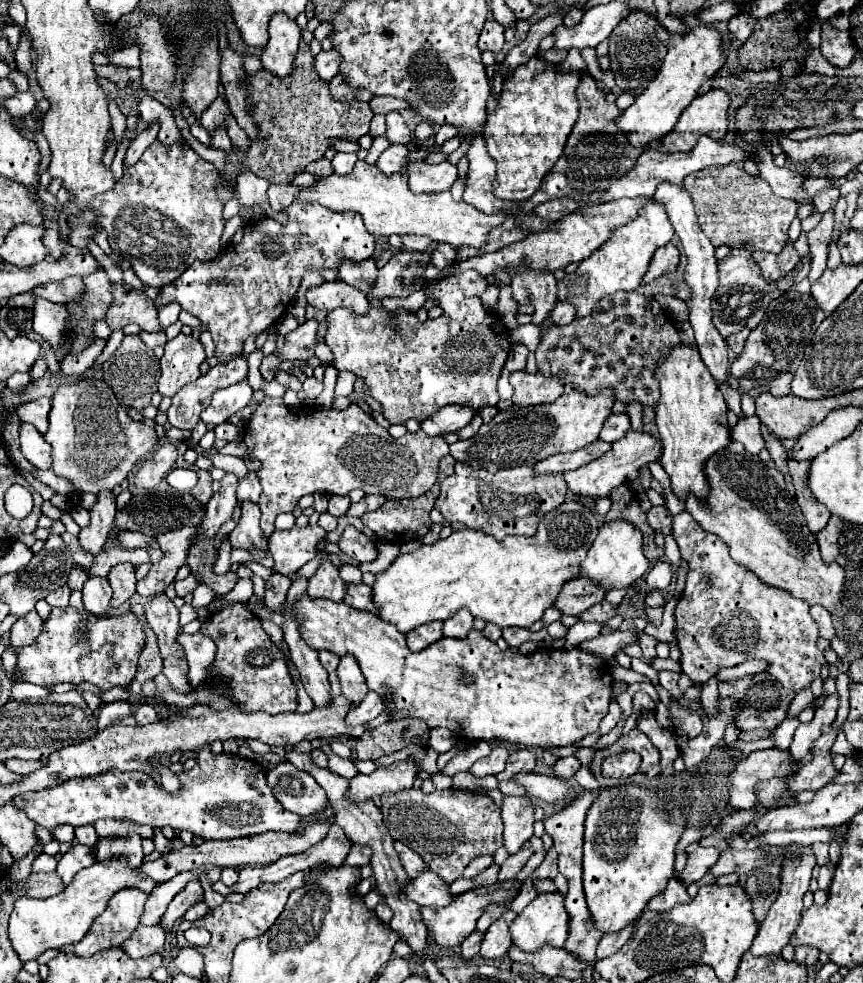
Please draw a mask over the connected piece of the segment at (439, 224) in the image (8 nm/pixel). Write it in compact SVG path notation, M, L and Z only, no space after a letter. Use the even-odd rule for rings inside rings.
M357 161L355 169L349 175L331 175L325 179L315 179L315 183L303 187L295 195L295 199L319 203L323 207L329 207L331 211L355 211L363 217L367 231L377 239L389 237L393 233L415 233L429 235L437 243L449 243L453 247L483 247L487 233L505 221L505 213L485 215L463 201L453 201L449 191L439 195L413 195L409 191L405 175L395 173L387 177L377 165L369 165L365 161Z

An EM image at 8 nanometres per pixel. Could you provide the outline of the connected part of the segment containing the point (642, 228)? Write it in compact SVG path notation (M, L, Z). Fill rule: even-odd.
M657 201L647 203L639 211L639 217L635 221L629 221L627 225L615 229L613 239L609 239L601 249L597 249L587 261L581 261L573 275L565 275L557 281L561 293L569 293L565 301L575 305L577 309L575 319L589 315L605 295L613 295L617 291L635 291L647 271L655 249L667 245L673 235L675 231L667 219L667 211Z

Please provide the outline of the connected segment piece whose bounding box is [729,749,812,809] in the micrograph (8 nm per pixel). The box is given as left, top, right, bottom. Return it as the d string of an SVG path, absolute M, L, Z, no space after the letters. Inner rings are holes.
M765 749L753 751L749 757L741 759L733 773L729 775L729 803L733 809L753 809L757 805L753 787L761 779L771 777L785 777L793 769L799 769L812 759L808 753L803 759L796 760L789 755L789 751Z

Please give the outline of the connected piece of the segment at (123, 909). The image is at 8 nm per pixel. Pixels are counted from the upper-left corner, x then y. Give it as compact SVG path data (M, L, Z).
M129 887L124 888L121 891L117 891L111 899L109 899L109 905L107 909L95 919L93 927L89 929L89 933L75 945L69 945L69 947L63 947L61 951L65 953L75 953L79 957L89 957L97 951L105 951L105 949L111 949L111 947L121 947L131 935L133 931L139 927L139 919L144 909L144 904L148 898L148 895L140 889Z

